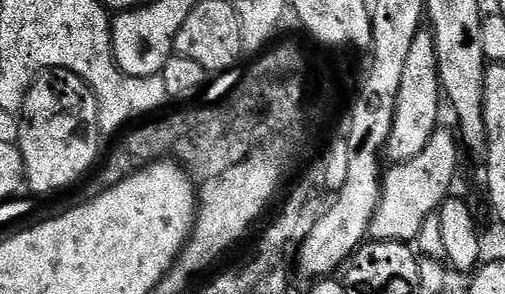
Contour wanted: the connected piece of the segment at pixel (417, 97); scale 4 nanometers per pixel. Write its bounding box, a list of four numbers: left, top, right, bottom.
[383,29,442,163]

